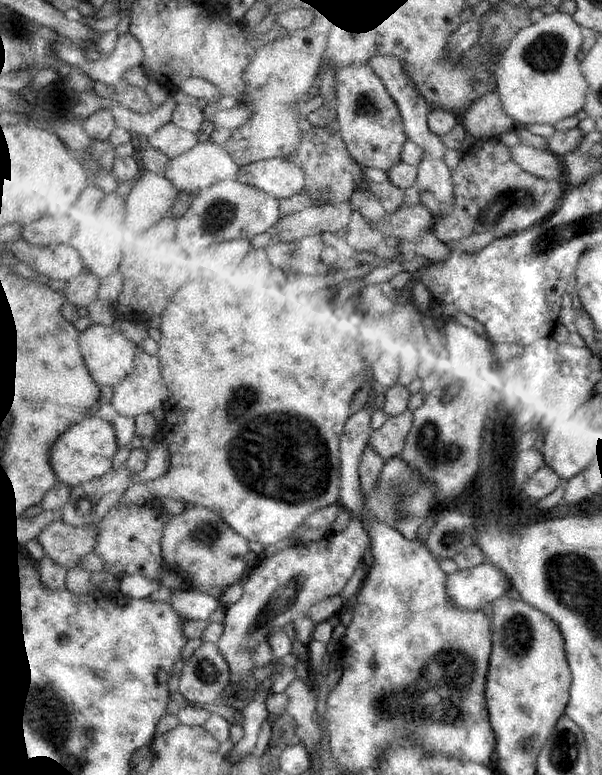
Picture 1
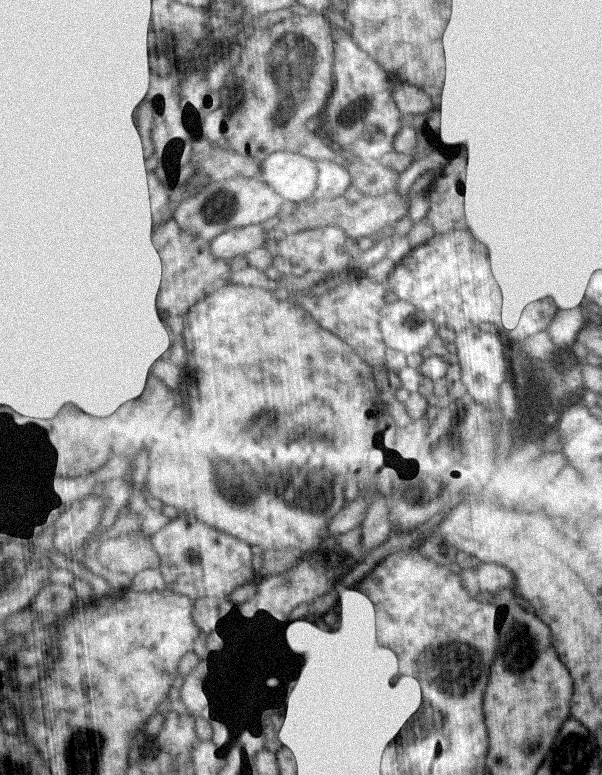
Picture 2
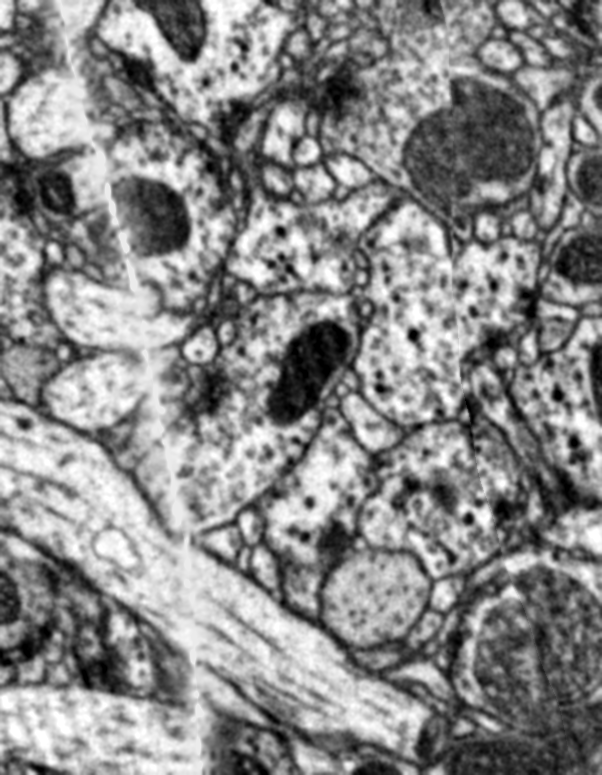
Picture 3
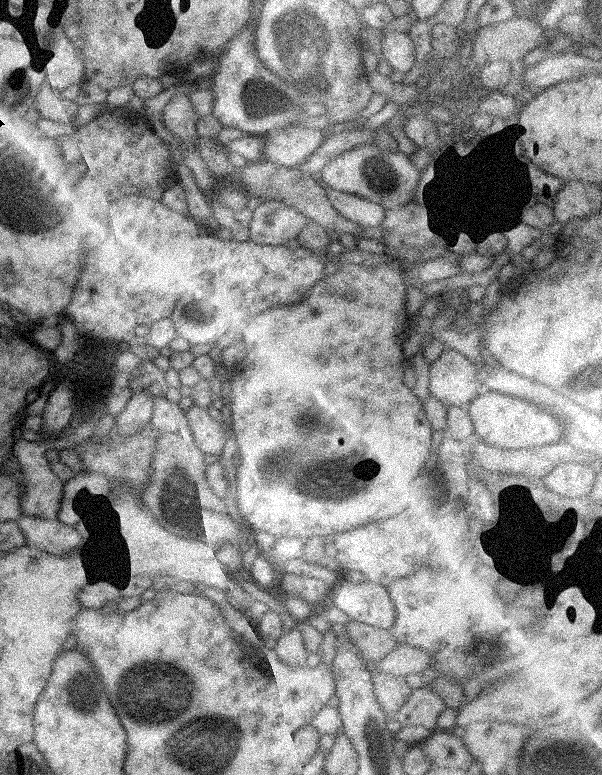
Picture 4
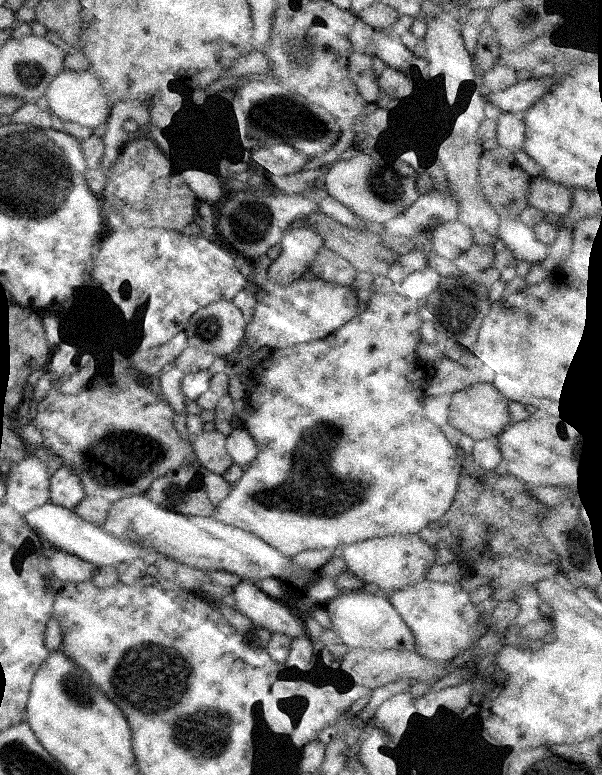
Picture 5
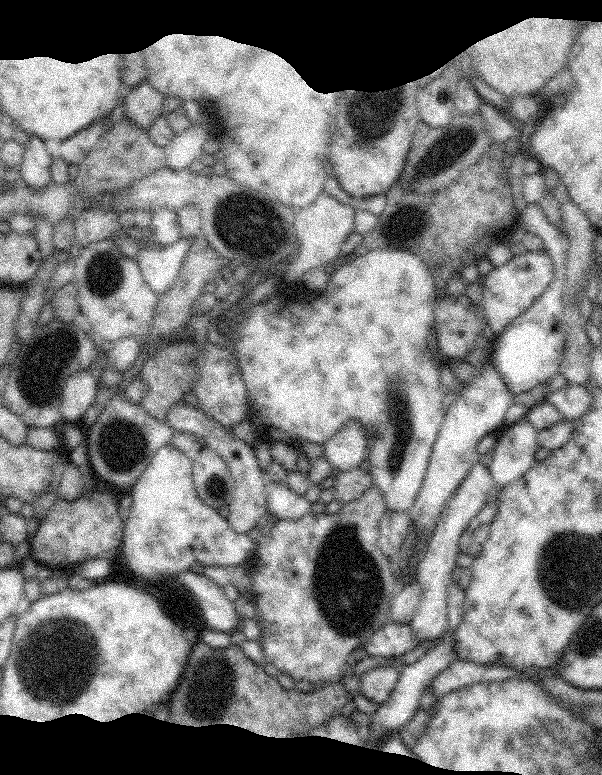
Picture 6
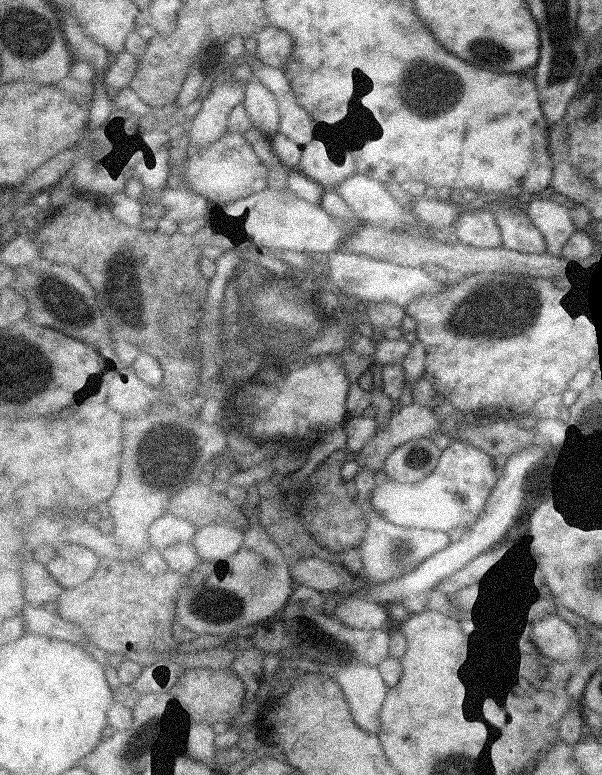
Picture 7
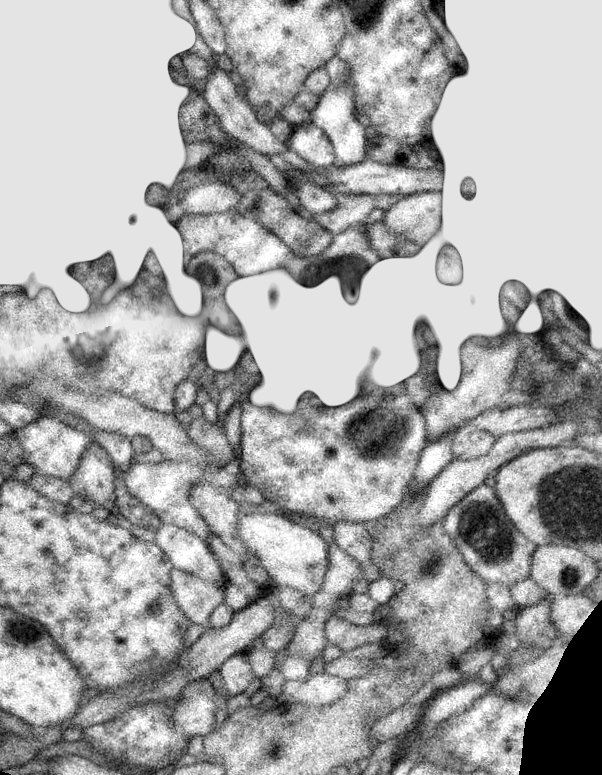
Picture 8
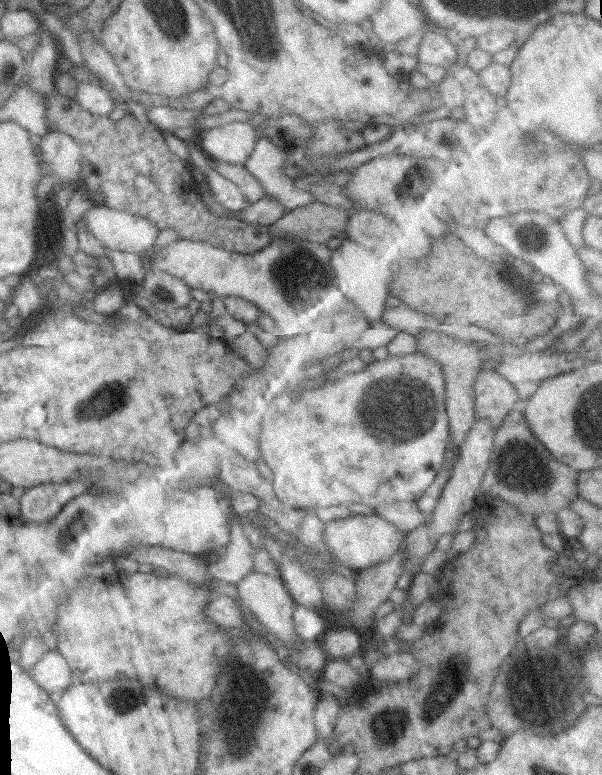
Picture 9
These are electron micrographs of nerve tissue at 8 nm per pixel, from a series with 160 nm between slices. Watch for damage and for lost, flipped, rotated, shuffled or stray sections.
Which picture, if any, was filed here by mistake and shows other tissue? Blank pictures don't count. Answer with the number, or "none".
3

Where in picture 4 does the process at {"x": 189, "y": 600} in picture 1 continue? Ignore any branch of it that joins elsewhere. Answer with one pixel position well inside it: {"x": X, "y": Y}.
{"x": 363, "y": 603}

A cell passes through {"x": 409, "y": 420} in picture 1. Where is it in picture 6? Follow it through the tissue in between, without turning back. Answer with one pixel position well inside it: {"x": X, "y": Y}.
{"x": 350, "y": 485}

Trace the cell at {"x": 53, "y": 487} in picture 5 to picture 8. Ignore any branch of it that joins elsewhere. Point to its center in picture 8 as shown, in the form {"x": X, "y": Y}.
{"x": 55, "y": 450}

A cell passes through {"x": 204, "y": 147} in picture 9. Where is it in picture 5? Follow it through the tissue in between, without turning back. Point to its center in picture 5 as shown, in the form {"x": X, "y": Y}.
{"x": 277, "y": 161}

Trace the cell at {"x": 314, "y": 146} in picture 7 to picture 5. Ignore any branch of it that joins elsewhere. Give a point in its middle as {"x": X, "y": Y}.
{"x": 265, "y": 612}

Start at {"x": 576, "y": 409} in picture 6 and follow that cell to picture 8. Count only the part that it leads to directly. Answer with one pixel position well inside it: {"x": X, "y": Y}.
{"x": 236, "y": 674}

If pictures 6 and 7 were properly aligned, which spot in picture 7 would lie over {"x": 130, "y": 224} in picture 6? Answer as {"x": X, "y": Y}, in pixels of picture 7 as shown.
{"x": 171, "y": 586}

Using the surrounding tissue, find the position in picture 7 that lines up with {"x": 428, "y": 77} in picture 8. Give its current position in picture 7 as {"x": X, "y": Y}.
{"x": 290, "y": 729}

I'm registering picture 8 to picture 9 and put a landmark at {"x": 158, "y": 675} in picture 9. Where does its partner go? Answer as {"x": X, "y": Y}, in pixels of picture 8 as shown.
{"x": 73, "y": 624}

